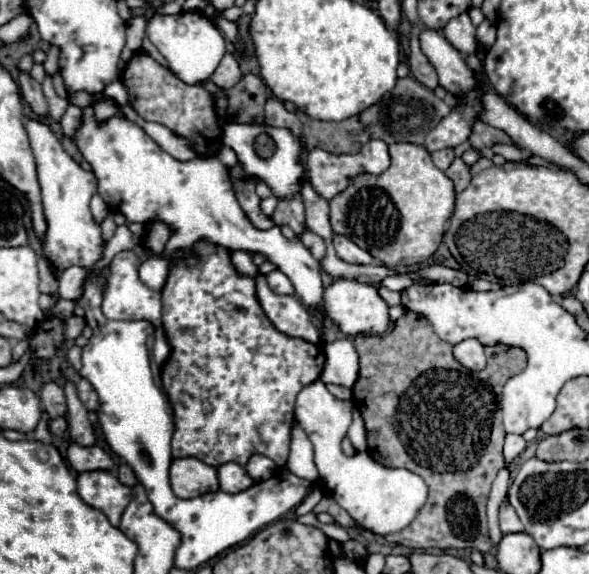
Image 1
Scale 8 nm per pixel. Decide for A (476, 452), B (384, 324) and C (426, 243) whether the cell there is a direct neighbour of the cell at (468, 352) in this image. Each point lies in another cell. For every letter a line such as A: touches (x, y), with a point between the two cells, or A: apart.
A: touches (465, 366)
B: apart
C: apart

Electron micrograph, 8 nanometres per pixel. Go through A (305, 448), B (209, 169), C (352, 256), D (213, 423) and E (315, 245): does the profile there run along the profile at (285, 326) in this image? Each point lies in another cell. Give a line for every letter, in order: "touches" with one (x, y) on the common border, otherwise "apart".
A: apart
B: touches (300, 301)
C: apart
D: touches (273, 324)
E: apart

